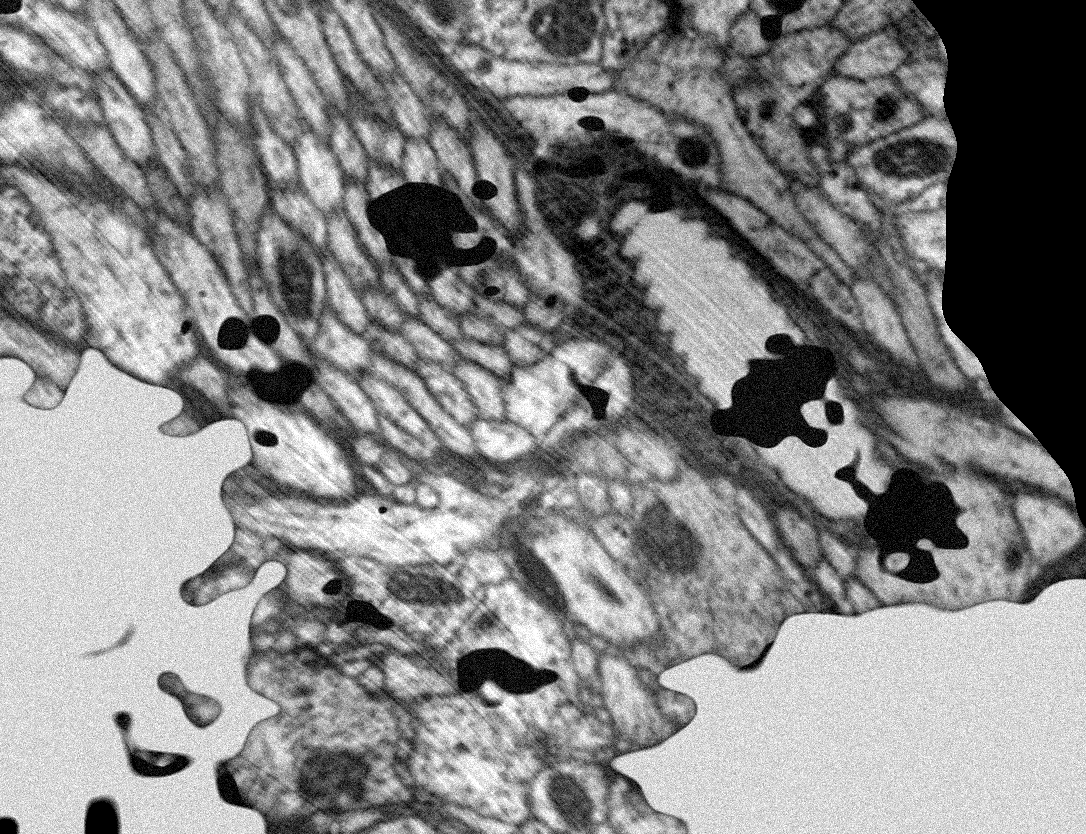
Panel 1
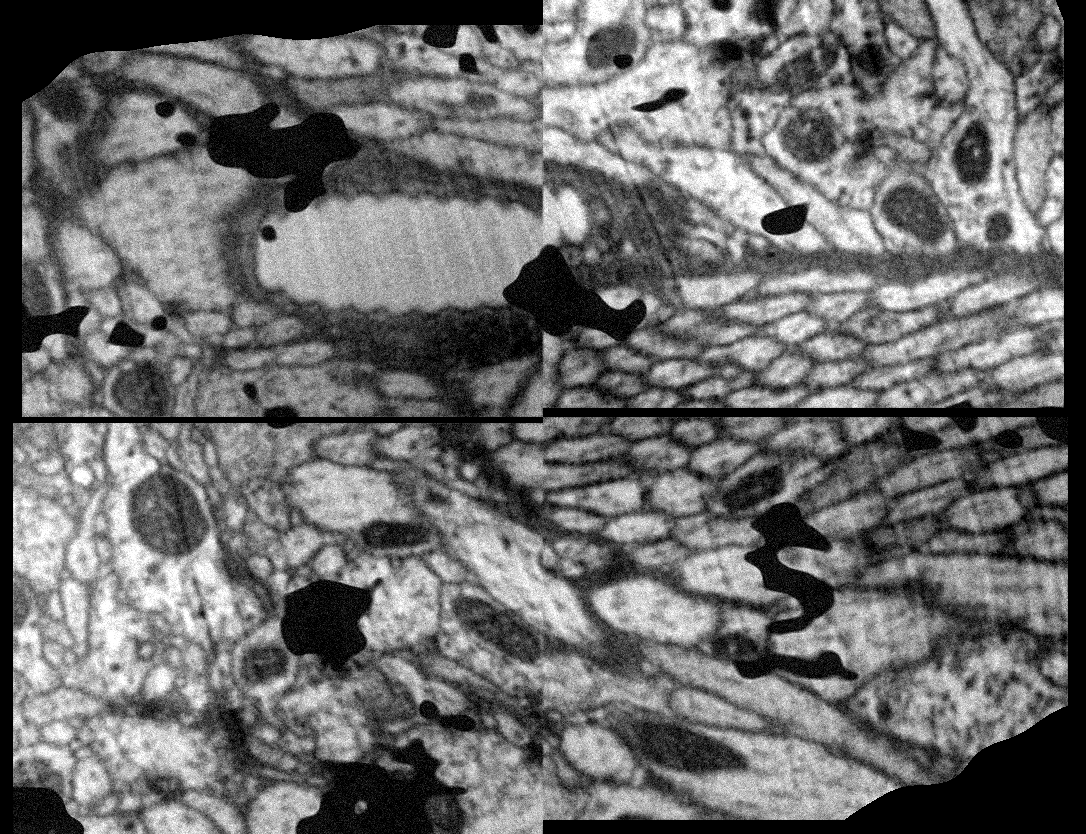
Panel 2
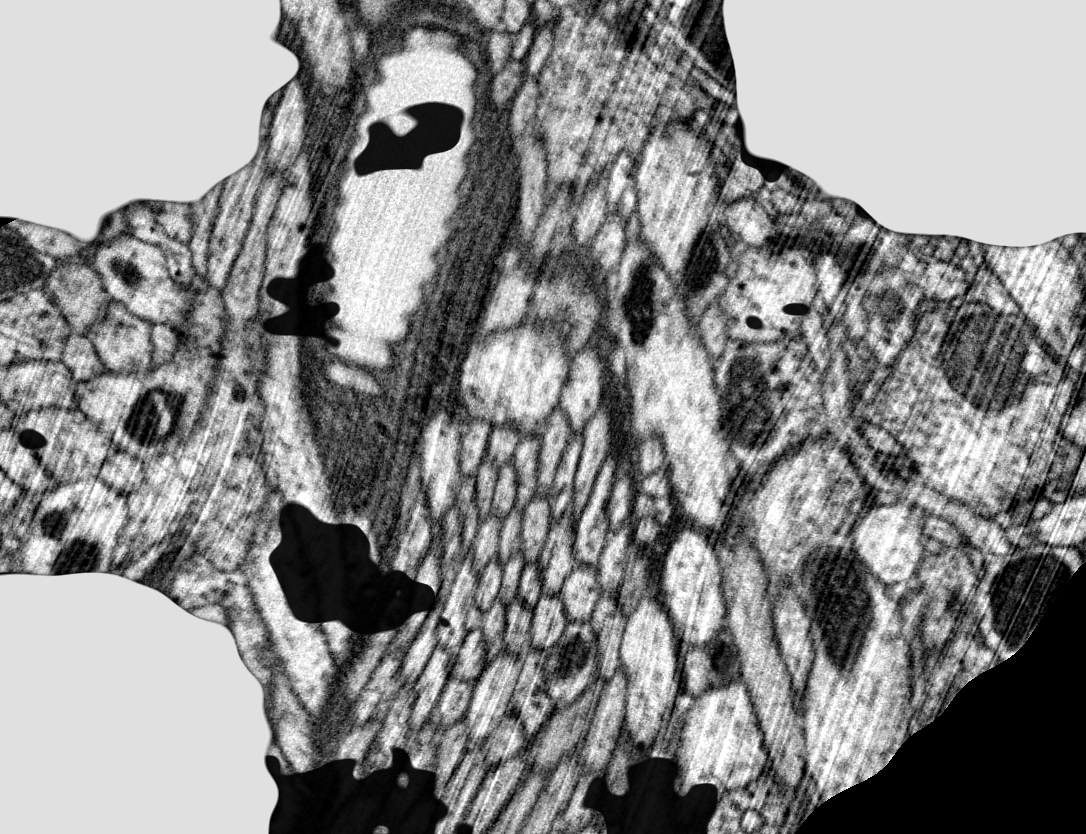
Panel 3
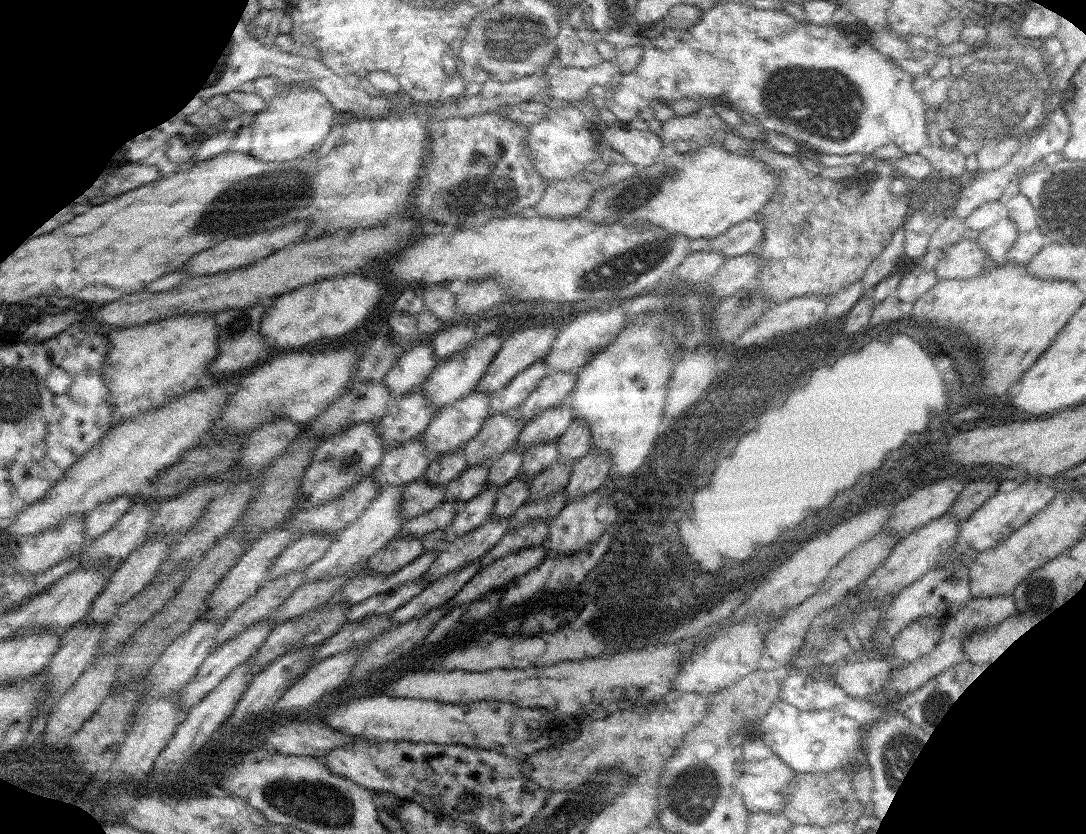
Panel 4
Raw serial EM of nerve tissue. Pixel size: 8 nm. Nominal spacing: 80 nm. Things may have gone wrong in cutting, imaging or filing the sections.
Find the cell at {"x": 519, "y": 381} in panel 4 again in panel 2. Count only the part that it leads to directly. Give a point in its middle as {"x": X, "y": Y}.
{"x": 596, "y": 447}

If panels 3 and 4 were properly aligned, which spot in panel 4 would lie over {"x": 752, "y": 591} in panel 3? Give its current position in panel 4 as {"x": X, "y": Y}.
{"x": 280, "y": 272}

